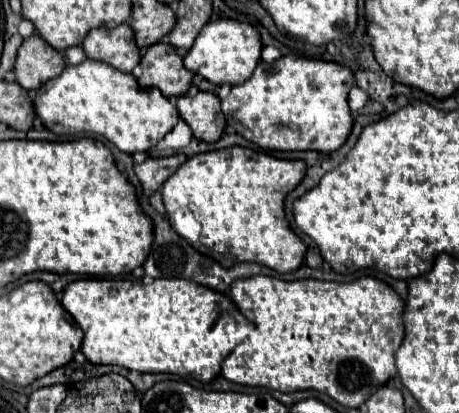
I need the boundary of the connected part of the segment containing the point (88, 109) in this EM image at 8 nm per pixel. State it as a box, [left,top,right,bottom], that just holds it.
[33,59,179,153]

